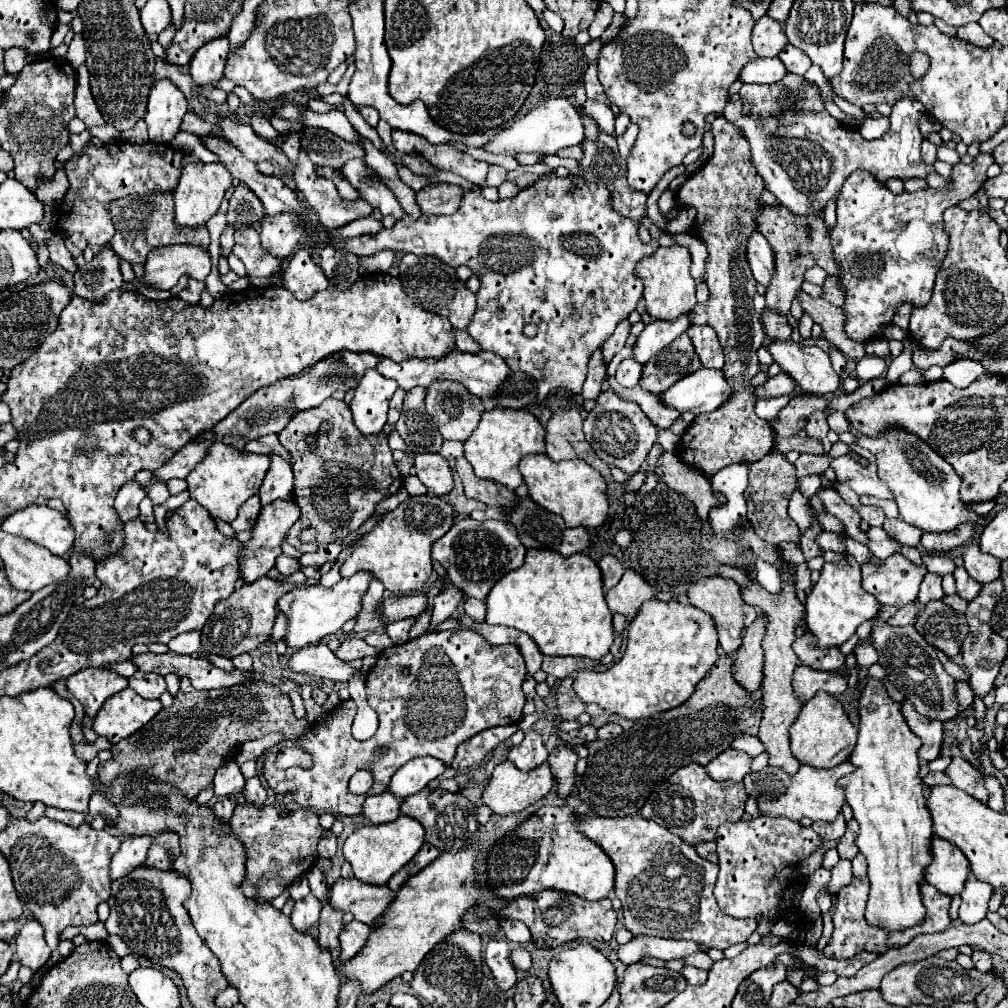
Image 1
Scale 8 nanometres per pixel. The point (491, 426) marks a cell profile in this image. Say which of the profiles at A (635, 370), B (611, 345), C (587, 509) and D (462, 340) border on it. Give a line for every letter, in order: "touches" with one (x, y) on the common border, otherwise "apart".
A: apart
B: apart
C: touches (522, 459)
D: apart

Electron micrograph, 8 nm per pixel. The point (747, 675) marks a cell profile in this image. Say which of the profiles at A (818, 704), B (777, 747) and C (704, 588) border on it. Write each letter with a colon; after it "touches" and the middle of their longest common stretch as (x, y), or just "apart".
A: apart
B: touches (762, 648)
C: touches (743, 634)

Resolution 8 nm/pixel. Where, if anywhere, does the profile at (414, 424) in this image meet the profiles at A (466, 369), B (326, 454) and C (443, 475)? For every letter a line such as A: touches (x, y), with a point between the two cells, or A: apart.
A: touches (415, 386)
B: touches (399, 470)
C: touches (422, 453)

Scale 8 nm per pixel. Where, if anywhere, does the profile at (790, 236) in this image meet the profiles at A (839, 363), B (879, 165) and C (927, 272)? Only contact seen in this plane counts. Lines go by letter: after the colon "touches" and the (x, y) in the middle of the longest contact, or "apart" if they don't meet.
A: apart
B: touches (797, 214)
C: touches (834, 257)

